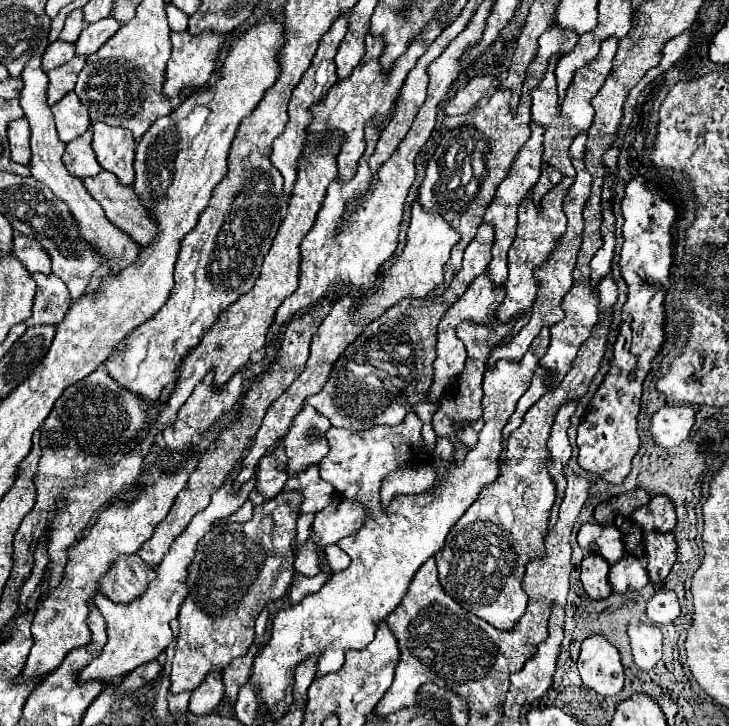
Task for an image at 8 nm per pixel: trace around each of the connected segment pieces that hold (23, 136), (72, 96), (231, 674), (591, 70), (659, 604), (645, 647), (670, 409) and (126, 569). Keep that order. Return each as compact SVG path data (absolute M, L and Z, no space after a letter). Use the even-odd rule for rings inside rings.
M25 118L9 122L7 138L11 142L11 158L13 162L27 164L29 162L29 126Z
M75 92L63 96L55 106L51 106L57 134L63 142L71 142L79 138L79 134L87 132L87 108L79 102Z
M253 644L247 652L247 656L243 658L237 658L233 660L227 670L223 672L223 684L225 684L225 698L227 698L227 704L235 704L237 702L237 694L241 690L241 686L247 682L247 676L249 676L249 668L251 668L251 662L257 654L257 644Z
M607 38L601 42L601 50L597 54L597 58L593 62L589 62L583 70L577 70L575 72L575 78L571 82L571 86L567 88L567 96L563 100L563 106L557 106L557 84L555 84L555 76L553 76L553 70L555 70L555 58L551 58L549 62L549 68L545 72L545 78L543 82L539 84L539 88L535 88L531 92L533 96L533 106L531 106L531 120L533 122L539 122L545 130L545 150L543 150L543 166L541 166L541 176L537 180L537 184L533 186L533 202L535 206L541 206L541 200L543 196L555 188L565 176L575 176L575 168L569 160L569 146L573 142L573 138L581 132L587 132L591 122L593 122L593 106L591 106L591 98L597 94L597 90L601 88L601 84L605 82L607 74L611 72L611 66L613 66L613 58L615 58L615 50L617 50L617 44L619 40L615 38Z
M657 592L647 602L647 616L655 624L673 624L681 614L681 606L677 602L675 592Z
M631 624L629 626L631 650L635 664L641 670L651 670L657 666L663 654L663 634L653 624Z
M665 406L651 416L649 432L657 446L679 446L695 422L695 410L691 406Z
M137 554L121 556L101 580L101 594L119 604L129 604L139 598L155 578L155 570L145 566Z

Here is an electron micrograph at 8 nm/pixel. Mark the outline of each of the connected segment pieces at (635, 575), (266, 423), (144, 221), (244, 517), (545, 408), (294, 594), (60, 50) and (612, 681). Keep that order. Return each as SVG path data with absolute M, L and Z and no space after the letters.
M629 554L623 556L609 570L609 584L619 594L625 594L629 590L641 590L647 582L649 582L649 576L647 576L647 570L643 568L641 560L637 560L635 556L629 556Z
M415 200L413 204L413 216L411 216L411 224L409 224L409 230L407 230L407 246L405 250L401 252L401 256L397 258L397 262L389 268L383 284L369 296L365 298L353 298L353 296L345 296L343 300L339 300L331 312L325 316L325 320L321 322L319 330L315 332L313 340L311 340L311 356L307 360L307 366L303 370L303 374L289 386L287 394L281 394L273 404L271 404L271 410L267 410L267 416L263 418L263 424L253 440L253 446L249 450L249 454L243 458L241 462L241 468L239 468L239 474L237 478L233 480L233 492L237 492L245 482L249 482L253 476L255 476L255 468L257 468L257 462L259 458L273 446L277 444L279 440L285 438L287 430L291 428L291 422L293 418L303 410L303 404L305 404L305 398L311 396L311 394L317 394L331 370L333 370L333 364L337 362L337 358L345 352L345 348L357 340L357 336L373 322L377 320L383 312L387 312L391 306L395 306L397 302L405 300L405 298L425 298L429 292L433 292L441 282L443 282L443 266L445 262L449 260L449 252L451 252L451 246L459 240L459 234L455 234L455 230L439 216L439 214L429 214L425 212L419 202Z
M101 170L101 172L99 172L97 176L93 176L93 178L85 178L83 184L85 184L85 188L89 190L89 194L103 206L107 218L109 218L115 226L119 226L123 232L127 232L139 246L149 246L151 240L155 240L157 222L155 222L155 218L149 216L147 208L141 206L139 196L135 194L135 188L133 188L133 186L123 186L123 184L115 178L115 174L107 172L107 170Z
M247 500L235 514L231 514L229 518L223 518L223 520L219 520L217 524L223 524L223 522L227 522L227 520L235 520L235 522L247 522L249 518L253 516L253 504Z
M605 276L599 282L599 298L599 322L579 348L571 370L555 390L549 390L539 402L535 402L535 406L531 406L531 410L527 410L523 424L513 430L507 440L505 460L499 464L499 478L487 486L473 506L457 520L447 534L443 550L435 554L439 582L445 594L497 630L513 630L525 614L527 594L521 588L525 566L529 560L543 558L547 518L555 502L555 482L547 468L547 438L551 436L551 426L559 406L563 406L563 402L579 400L599 370L611 324L611 306L617 302L617 286L611 276Z
M319 572L317 576L313 578L307 578L307 576L301 576L301 574L295 574L293 576L293 582L291 582L291 588L289 588L289 598L293 604L297 604L303 596L311 594L311 592L317 592L327 580L329 580L329 572Z
M53 42L43 54L43 70L53 70L67 64L75 56L75 44L71 42Z
M603 636L583 640L577 666L583 684L601 696L617 696L625 686L619 652Z

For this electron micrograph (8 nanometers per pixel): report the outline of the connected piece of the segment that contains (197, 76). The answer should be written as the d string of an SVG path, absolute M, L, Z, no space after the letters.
M171 32L171 44L173 44L173 52L171 58L167 62L167 70L165 70L165 82L163 82L163 96L171 98L171 100L179 100L179 92L183 88L199 88L205 86L209 82L211 72L215 70L215 58L217 52L221 48L221 44L225 42L225 34L213 34L213 32L203 32L201 36L191 36L187 32Z

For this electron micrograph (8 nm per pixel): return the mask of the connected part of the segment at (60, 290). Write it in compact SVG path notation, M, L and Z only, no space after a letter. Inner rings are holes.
M33 274L37 282L37 294L33 304L33 316L25 320L27 326L51 324L57 326L67 310L71 308L71 298L67 286L55 274Z

